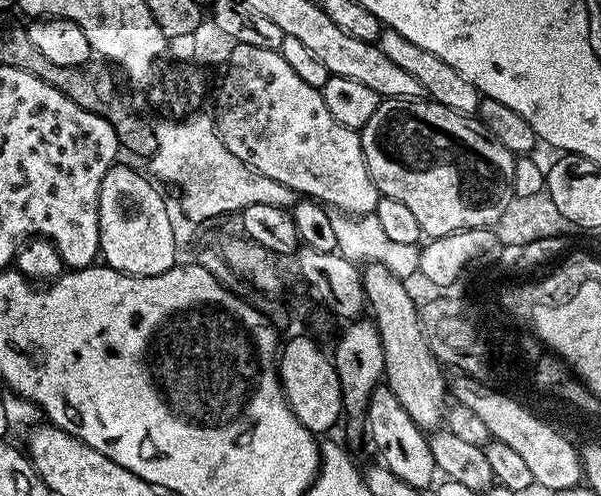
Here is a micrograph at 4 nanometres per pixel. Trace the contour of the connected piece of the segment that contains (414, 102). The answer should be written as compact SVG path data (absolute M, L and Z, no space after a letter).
M381 98L378 109L374 109L374 117L366 121L364 127L359 128L360 144L362 153L366 161L366 169L374 181L374 185L380 190L381 196L385 199L399 201L401 205L406 205L411 209L413 216L418 220L421 232L425 236L433 239L446 237L447 234L456 234L462 230L472 230L475 227L491 228L502 217L502 212L506 210L506 205L512 200L514 194L512 182L514 181L514 165L516 159L486 130L480 123L479 118L454 113L454 109L446 109L446 105L438 105L430 98L422 99L385 99Z

